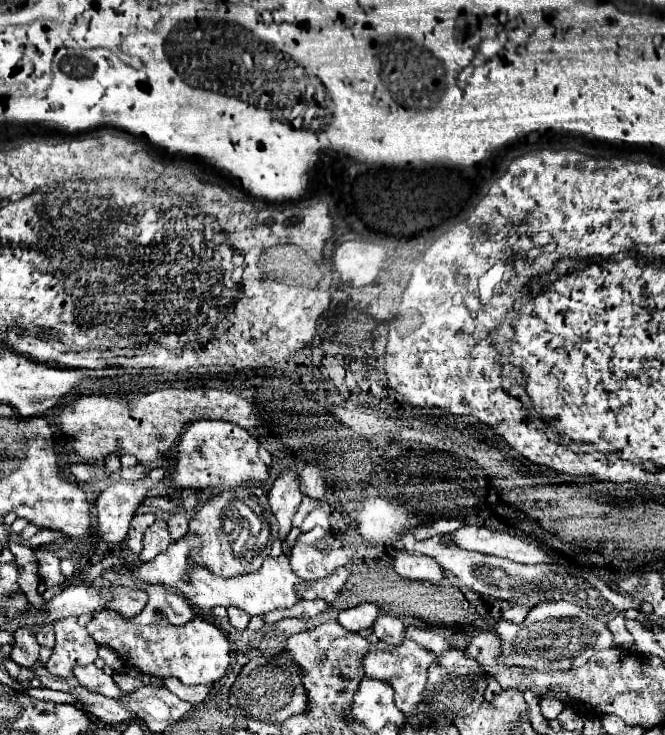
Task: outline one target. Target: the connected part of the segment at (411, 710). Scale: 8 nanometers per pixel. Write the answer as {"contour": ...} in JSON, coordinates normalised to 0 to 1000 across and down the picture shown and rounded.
{"contour":[[[611,869],[605,872],[605,878],[589,880],[580,878],[577,872],[559,875],[553,888],[544,897],[550,921],[556,924],[571,924],[580,927],[589,937],[592,937],[592,956],[602,967],[608,967],[608,973],[626,973],[629,970],[629,956],[632,956],[632,946],[641,935],[641,924],[644,924],[644,907],[653,899],[653,888],[629,880],[629,875]]]}

